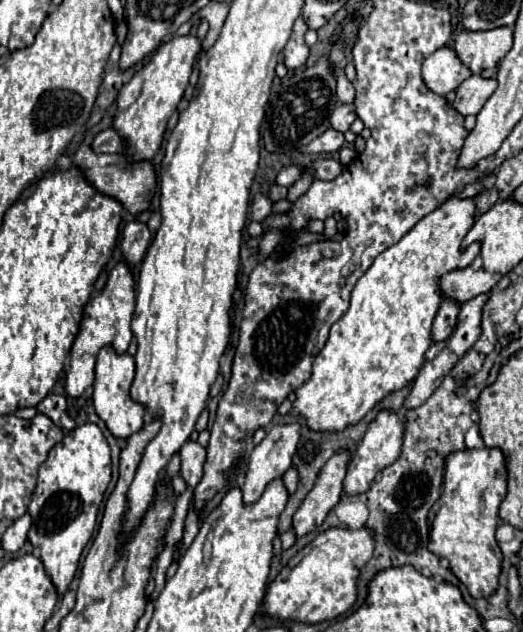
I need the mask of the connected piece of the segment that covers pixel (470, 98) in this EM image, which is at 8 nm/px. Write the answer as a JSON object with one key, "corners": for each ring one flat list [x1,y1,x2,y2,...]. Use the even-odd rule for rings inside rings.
{"corners":[[471,75,469,79,465,79,465,83,461,83,455,91,455,101,453,107,463,115,477,115,485,101,493,95,493,91,497,89,495,79,483,79,481,75]]}

